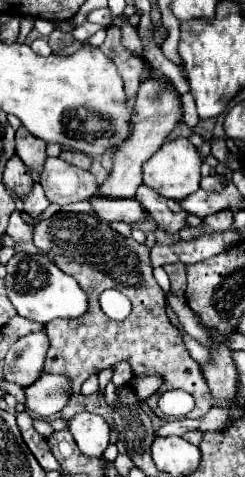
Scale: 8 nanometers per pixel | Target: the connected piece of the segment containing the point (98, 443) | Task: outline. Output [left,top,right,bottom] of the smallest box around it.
[68,411,110,457]

